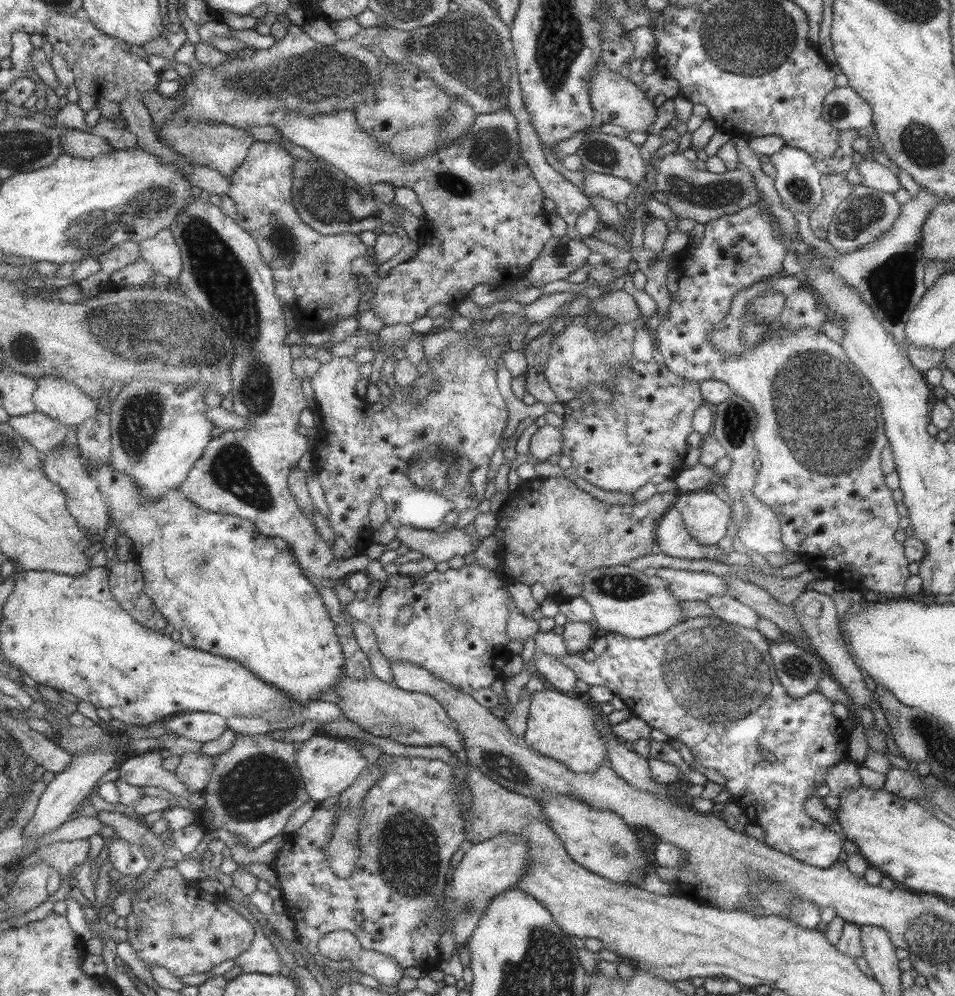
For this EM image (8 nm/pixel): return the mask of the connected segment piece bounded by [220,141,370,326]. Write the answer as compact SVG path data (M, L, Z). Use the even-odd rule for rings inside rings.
M255 141L245 162L230 176L231 188L225 194L221 208L233 217L247 233L258 241L263 259L274 270L276 292L295 313L295 321L300 326L313 324L331 324L345 318L359 318L359 298L368 285L370 274L353 274L353 260L365 257L367 245L361 242L357 234L323 235L315 228L305 224L294 205L293 189L294 166L296 158L283 144Z

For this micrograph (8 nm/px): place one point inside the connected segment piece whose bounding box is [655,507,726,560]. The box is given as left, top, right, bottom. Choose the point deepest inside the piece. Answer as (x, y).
(671, 538)

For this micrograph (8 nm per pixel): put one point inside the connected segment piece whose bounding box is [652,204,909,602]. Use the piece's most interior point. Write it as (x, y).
(819, 435)

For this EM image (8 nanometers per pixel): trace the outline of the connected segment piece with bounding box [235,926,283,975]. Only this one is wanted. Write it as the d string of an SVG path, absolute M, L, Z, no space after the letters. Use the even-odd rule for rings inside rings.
M260 926L256 930L256 938L251 947L235 960L235 965L241 966L242 973L262 973L265 975L281 975L283 960L275 950L273 942L265 936Z

